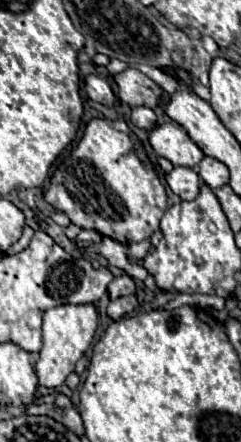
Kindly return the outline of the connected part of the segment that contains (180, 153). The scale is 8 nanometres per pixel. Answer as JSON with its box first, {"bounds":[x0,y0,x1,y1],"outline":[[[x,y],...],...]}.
{"bounds":[148,123,204,167],"outline":[[[164,123],[148,133],[148,141],[156,155],[166,157],[172,165],[194,167],[200,163],[204,153],[186,135],[186,131],[174,123]]]}

